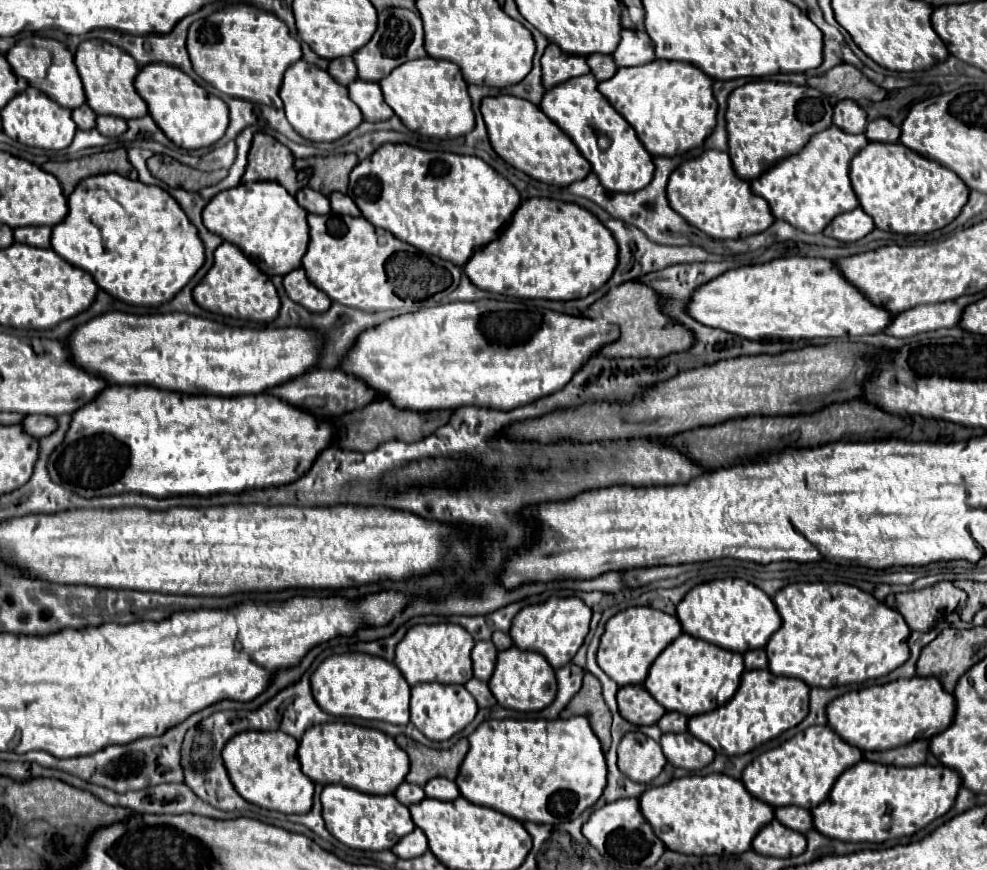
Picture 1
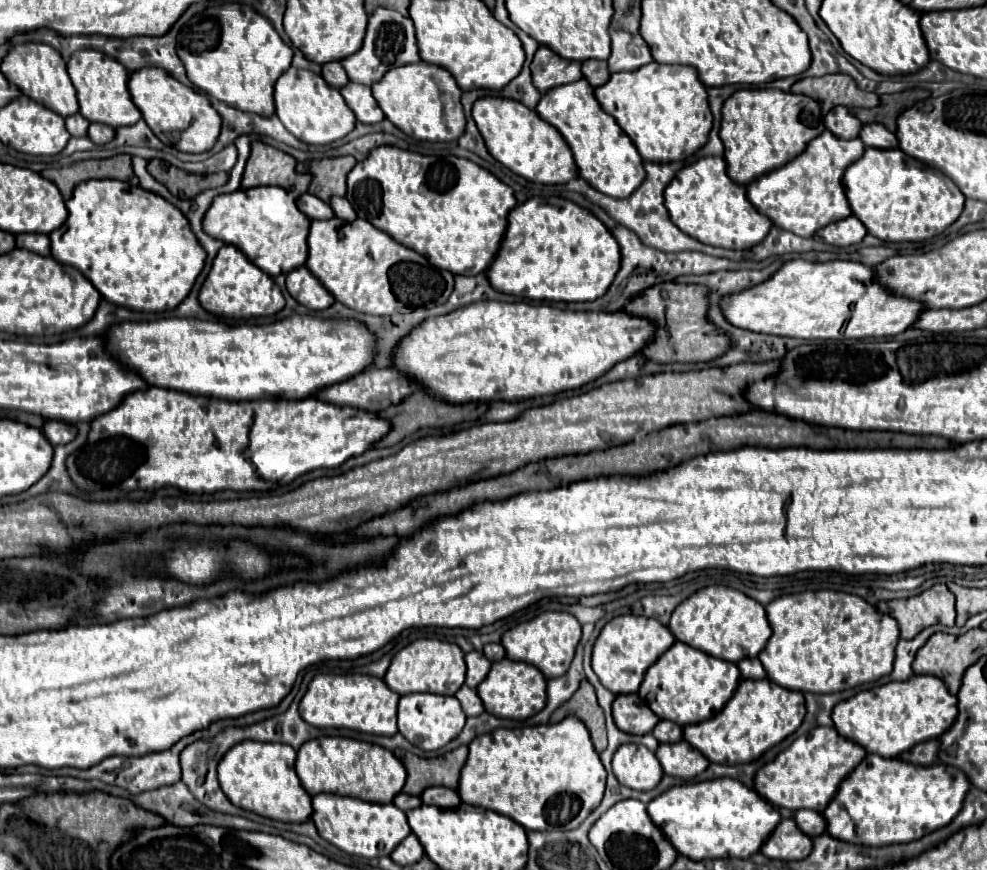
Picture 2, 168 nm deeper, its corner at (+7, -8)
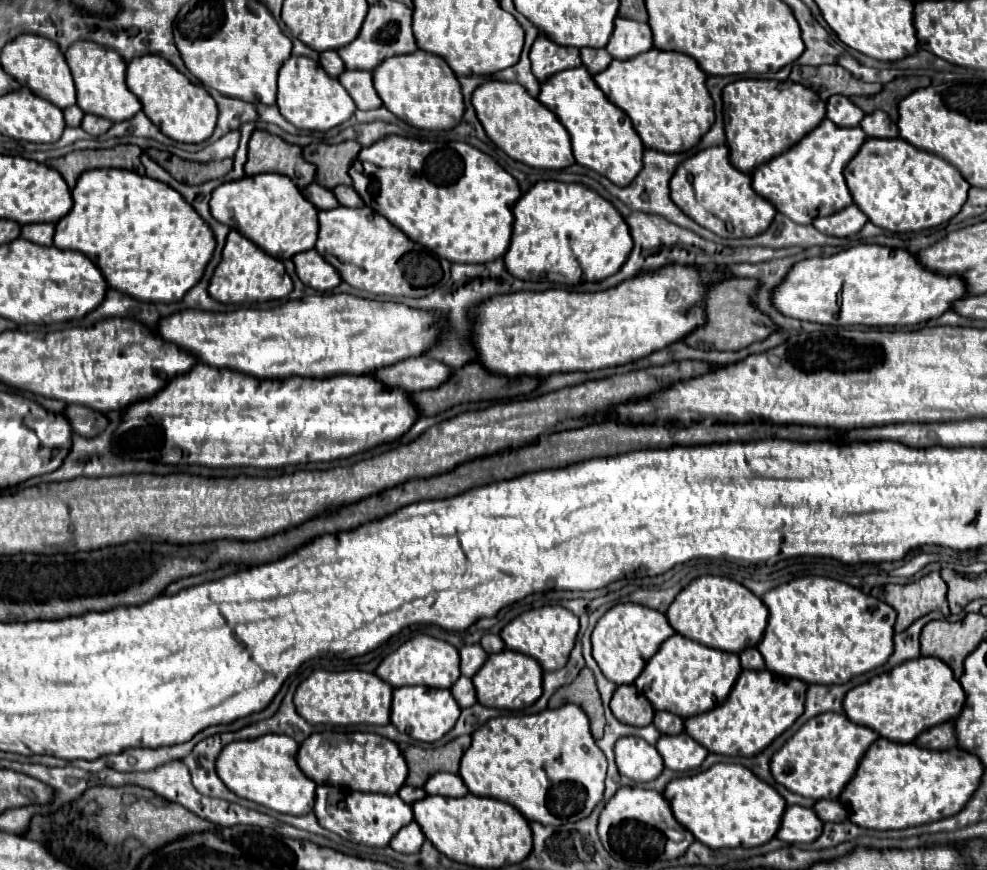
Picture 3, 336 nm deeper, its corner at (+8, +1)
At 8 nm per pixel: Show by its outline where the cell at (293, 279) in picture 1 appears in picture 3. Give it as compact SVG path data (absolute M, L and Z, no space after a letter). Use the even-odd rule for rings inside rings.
M315 250L293 256L293 262L299 280L317 292L329 292L341 284L337 270L329 262L325 262Z

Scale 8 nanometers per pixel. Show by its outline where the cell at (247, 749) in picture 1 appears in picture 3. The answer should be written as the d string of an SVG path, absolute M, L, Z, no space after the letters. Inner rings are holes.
M265 734L253 740L237 740L227 744L217 758L217 776L225 786L241 798L271 808L281 814L309 814L315 804L315 782L297 766L295 754L299 744L285 734Z

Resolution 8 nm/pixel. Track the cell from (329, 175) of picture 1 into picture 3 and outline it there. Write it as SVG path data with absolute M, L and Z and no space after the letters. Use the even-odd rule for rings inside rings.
M353 140L341 142L335 146L329 144L315 144L305 148L305 158L307 162L317 166L315 182L333 190L339 184L351 186L351 178L347 174L351 162L357 158L361 146Z

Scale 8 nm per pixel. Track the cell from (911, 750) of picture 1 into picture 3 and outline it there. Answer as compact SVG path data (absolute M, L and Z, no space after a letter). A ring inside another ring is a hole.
M945 722L945 724L939 724L939 726L933 726L933 728L925 730L923 734L917 736L915 744L919 748L927 748L927 750L953 748L957 744L955 732L953 732L953 722Z

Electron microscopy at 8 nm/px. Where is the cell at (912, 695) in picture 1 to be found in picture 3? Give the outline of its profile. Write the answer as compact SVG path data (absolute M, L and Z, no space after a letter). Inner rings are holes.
M919 656L913 662L903 662L889 670L887 678L881 674L871 682L849 690L843 700L845 714L851 722L867 726L893 742L913 742L917 734L925 732L929 726L957 718L963 704L965 692L953 678L953 672L945 662L931 656Z

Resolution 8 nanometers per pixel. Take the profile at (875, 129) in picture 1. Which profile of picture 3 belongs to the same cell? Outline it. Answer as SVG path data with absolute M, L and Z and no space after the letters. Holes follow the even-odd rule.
M875 110L873 114L867 114L861 120L861 128L871 138L897 138L899 136L897 124L891 122L883 110Z

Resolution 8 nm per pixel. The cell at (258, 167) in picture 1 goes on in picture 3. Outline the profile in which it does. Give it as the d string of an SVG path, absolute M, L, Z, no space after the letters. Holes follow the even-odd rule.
M255 130L249 140L249 158L245 164L245 174L255 176L263 172L275 172L291 178L295 176L299 158L301 146L287 144L279 136Z

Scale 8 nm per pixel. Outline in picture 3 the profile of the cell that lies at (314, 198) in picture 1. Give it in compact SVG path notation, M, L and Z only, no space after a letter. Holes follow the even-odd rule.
M309 184L307 188L303 188L303 196L317 208L317 210L331 210L331 208L337 208L339 202L337 198L333 196L331 190L319 186L319 184Z

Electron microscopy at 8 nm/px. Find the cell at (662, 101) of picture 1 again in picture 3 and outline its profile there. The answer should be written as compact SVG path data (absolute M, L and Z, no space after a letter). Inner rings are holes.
M651 48L629 60L613 60L593 78L609 102L631 118L645 148L661 152L691 150L715 122L713 100L705 88L707 74L687 54Z

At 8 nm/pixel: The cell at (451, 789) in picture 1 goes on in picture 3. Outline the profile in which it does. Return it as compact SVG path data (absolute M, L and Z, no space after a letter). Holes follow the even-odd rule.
M447 772L433 774L423 788L427 794L439 794L439 796L449 796L449 798L459 798L469 792L457 774L447 774Z

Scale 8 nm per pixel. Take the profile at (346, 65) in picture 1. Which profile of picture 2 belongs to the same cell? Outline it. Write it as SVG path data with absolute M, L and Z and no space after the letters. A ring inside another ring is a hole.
M324 63L322 65L322 77L326 79L328 85L336 87L336 89L342 89L350 79L344 71L344 67L340 63Z

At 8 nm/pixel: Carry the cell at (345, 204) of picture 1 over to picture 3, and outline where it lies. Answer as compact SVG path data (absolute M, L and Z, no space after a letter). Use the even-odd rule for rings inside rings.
M337 186L337 188L333 188L333 194L335 194L335 198L339 200L341 206L347 206L347 208L363 206L359 194L351 186Z

